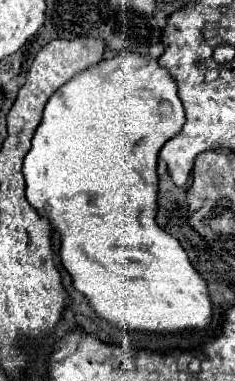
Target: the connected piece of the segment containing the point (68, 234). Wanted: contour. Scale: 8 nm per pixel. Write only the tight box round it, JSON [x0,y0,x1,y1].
[23,53,213,333]

